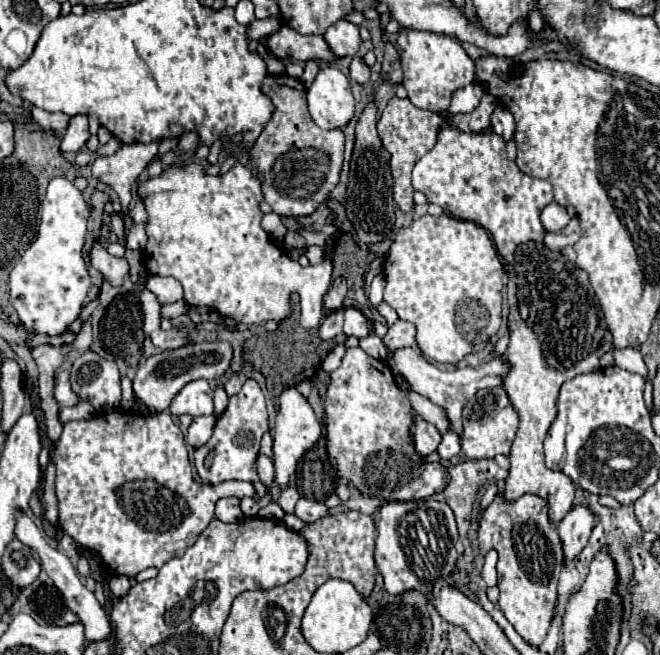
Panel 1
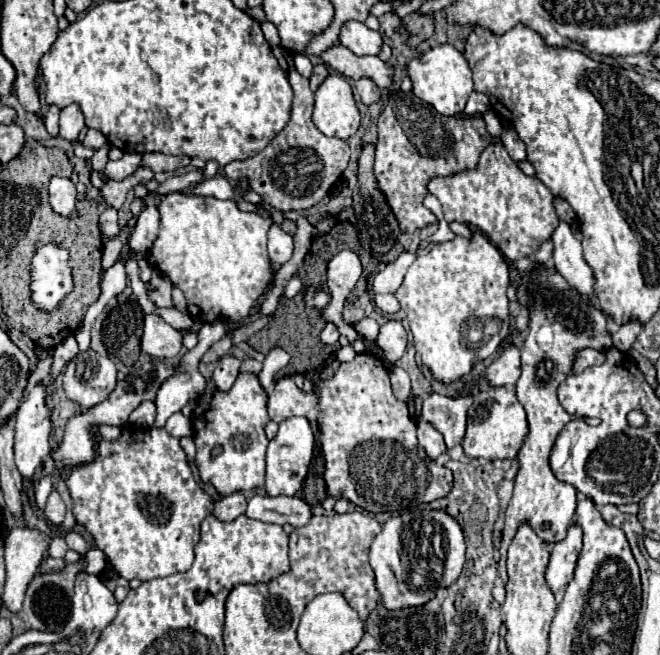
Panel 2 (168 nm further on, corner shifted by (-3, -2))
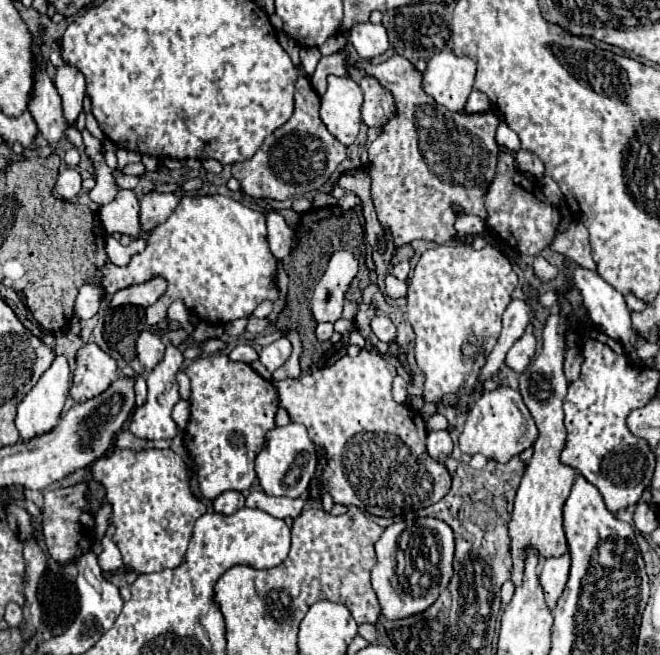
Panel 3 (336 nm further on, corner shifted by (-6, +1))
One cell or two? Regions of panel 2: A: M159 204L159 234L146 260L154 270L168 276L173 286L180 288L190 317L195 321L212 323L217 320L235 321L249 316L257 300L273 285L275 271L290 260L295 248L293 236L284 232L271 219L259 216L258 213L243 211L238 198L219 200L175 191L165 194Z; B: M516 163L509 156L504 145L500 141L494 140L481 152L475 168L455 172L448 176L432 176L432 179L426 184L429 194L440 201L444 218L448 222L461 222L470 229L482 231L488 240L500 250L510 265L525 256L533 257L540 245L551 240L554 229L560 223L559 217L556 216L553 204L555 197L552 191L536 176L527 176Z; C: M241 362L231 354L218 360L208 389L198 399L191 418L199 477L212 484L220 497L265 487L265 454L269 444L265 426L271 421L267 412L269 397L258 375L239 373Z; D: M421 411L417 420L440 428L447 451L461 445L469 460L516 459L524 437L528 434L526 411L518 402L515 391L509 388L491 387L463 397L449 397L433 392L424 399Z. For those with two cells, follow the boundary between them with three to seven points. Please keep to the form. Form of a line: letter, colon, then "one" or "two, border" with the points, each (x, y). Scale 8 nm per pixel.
A: two, border (272, 222), (267, 231), (266, 249), (274, 271)
B: one
C: two, border (239, 373), (226, 391), (217, 390), (211, 380)
D: two, border (473, 395), (472, 402), (466, 411), (466, 427), (461, 445)

